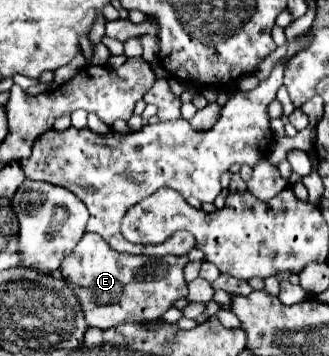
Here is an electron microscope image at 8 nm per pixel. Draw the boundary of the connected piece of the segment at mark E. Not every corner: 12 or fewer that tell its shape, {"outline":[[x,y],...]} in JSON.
{"outline":[[85,234],[61,264],[89,326],[161,318],[185,256],[133,256]]}

